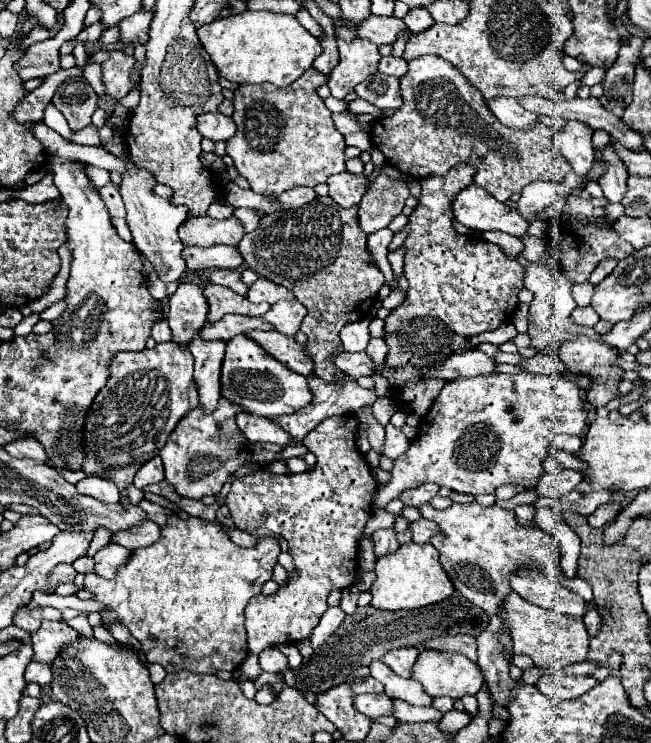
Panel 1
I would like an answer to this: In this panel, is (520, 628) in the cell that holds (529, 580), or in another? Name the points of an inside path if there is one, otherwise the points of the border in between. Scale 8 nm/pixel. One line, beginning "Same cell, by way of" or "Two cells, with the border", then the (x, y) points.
Two cells, with the border (512, 592), (517, 592), (523, 599), (530, 601), (533, 605), (537, 605), (537, 607), (558, 611), (573, 619), (583, 618)

